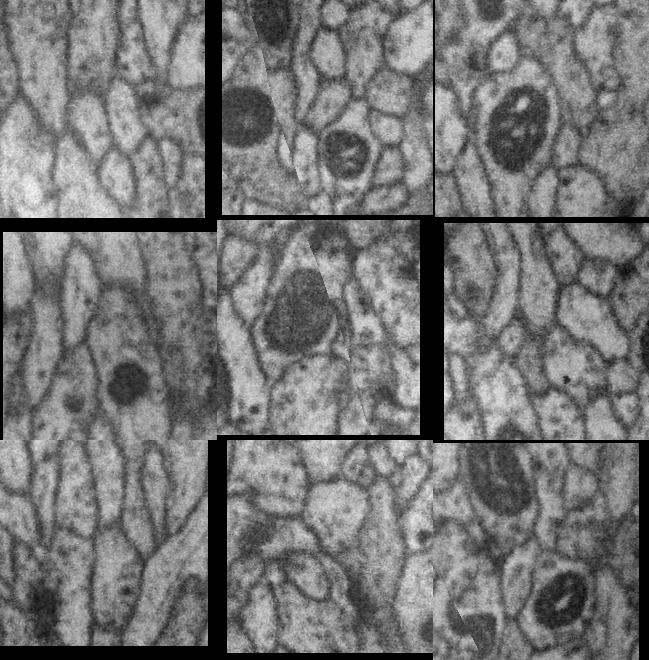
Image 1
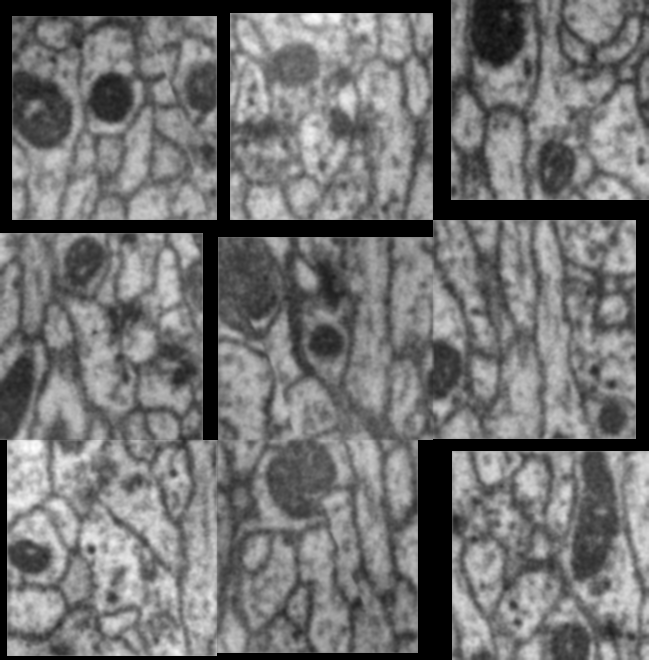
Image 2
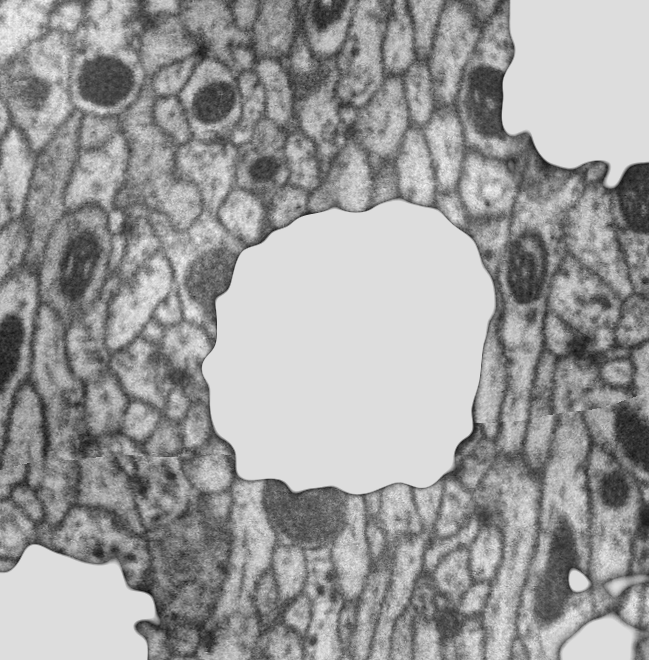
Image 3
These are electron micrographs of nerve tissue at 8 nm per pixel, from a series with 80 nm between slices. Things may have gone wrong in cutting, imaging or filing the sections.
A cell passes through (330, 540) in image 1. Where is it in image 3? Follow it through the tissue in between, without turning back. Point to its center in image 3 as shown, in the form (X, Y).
(212, 472)

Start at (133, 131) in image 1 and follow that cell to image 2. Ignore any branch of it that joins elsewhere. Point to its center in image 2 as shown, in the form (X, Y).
(397, 41)

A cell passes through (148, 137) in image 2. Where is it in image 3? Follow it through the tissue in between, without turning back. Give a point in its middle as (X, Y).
(99, 176)

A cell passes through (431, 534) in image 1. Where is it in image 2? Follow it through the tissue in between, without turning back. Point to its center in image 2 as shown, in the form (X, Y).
(171, 466)

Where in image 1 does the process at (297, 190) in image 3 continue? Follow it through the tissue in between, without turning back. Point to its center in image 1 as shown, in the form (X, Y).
(236, 252)

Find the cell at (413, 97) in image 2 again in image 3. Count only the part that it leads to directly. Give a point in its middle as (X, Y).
(419, 89)

